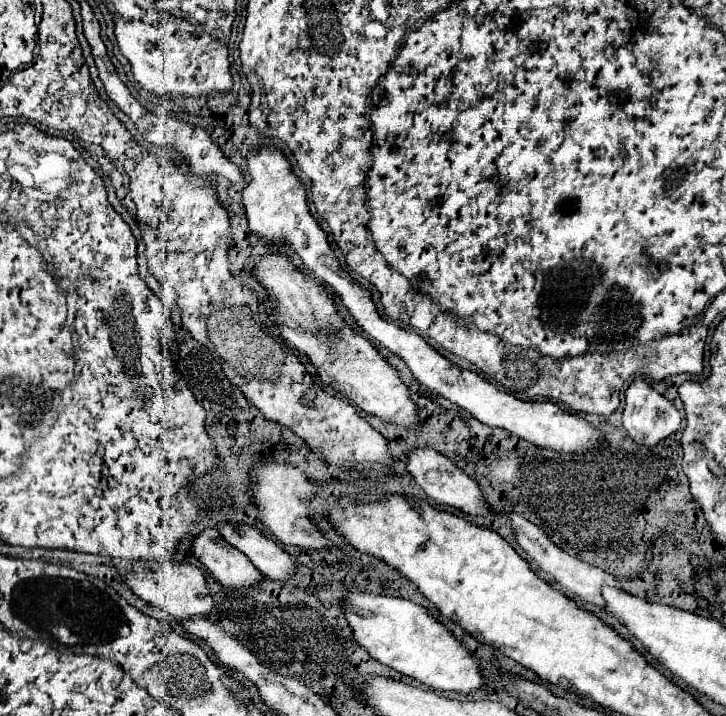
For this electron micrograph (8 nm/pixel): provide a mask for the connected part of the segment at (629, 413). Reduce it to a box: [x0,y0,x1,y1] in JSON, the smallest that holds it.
[624,378,682,446]

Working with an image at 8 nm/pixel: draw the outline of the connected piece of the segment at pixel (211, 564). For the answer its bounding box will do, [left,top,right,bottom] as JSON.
[192,530,262,590]

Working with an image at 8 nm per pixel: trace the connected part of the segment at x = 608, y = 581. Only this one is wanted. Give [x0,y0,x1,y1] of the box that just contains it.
[512,514,620,608]

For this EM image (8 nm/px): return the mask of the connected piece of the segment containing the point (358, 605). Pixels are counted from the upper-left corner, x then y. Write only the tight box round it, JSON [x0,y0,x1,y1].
[346,590,488,694]

